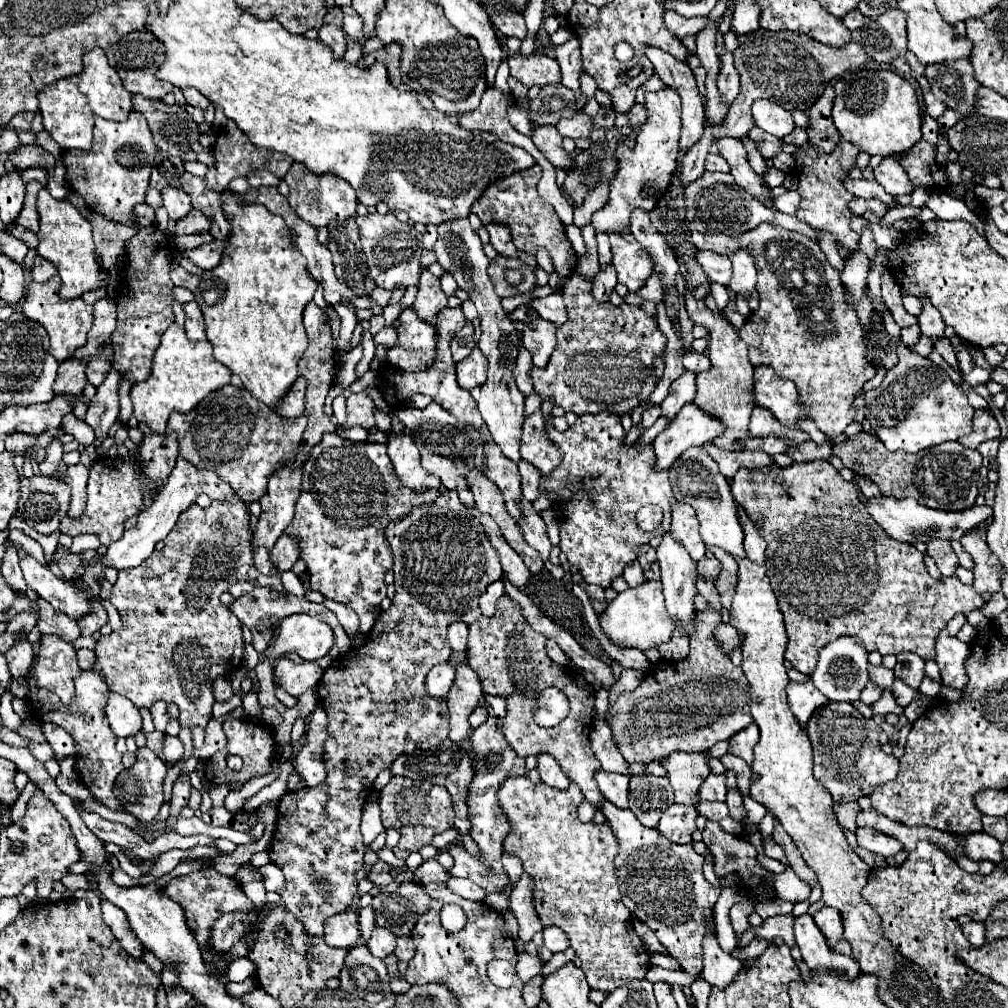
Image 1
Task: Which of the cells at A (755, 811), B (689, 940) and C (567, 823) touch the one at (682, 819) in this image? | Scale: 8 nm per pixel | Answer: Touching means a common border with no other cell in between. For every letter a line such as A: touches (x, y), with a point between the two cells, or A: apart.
A: apart
B: touches (670, 839)
C: apart

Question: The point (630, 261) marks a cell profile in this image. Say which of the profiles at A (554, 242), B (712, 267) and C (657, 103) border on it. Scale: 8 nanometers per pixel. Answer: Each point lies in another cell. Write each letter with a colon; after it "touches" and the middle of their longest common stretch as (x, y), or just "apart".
A: apart
B: apart
C: touches (617, 232)

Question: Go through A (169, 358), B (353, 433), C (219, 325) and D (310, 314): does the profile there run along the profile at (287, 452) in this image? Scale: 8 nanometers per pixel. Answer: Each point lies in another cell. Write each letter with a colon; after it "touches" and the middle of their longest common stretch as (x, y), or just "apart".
A: touches (194, 407)
B: apart
C: touches (257, 398)
D: touches (305, 428)

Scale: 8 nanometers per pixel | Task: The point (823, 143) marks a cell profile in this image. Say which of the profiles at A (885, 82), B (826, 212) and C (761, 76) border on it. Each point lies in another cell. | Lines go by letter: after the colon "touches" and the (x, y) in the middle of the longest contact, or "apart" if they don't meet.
A: touches (831, 112)
B: touches (821, 150)
C: touches (818, 98)

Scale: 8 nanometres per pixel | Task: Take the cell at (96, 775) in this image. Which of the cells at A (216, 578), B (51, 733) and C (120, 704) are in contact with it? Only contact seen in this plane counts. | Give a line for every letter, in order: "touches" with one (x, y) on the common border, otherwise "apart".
A: touches (105, 678)
B: touches (62, 728)
C: touches (107, 718)

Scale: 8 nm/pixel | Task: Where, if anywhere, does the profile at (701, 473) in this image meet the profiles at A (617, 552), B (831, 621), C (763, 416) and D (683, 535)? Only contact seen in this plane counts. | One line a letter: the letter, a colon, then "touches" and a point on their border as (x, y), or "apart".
A: touches (671, 486)
B: touches (732, 494)
C: apart
D: touches (696, 518)

